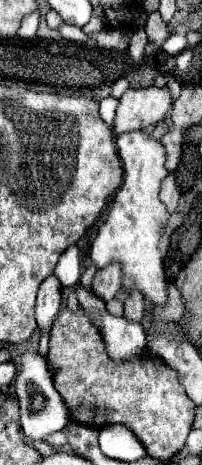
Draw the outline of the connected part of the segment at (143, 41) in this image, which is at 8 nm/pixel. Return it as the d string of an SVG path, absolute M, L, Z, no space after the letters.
M137 28L135 34L131 36L131 42L129 42L129 48L127 48L133 64L141 64L143 54L145 54L145 46L147 46L147 34L145 34L143 28Z

